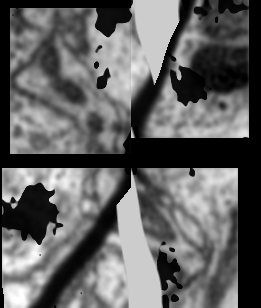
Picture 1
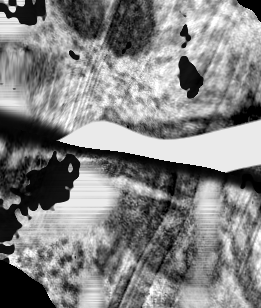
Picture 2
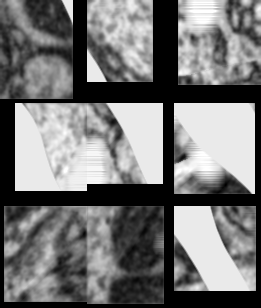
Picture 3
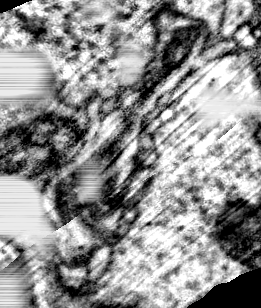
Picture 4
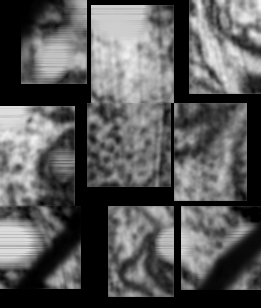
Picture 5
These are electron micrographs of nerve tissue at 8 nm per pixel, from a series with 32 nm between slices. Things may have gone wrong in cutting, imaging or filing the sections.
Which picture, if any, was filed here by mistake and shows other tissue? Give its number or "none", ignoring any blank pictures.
none

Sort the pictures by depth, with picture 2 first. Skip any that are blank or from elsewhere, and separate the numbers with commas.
2, 4, 5, 3, 1

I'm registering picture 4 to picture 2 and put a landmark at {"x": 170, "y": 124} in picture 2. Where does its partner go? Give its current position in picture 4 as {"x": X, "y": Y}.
{"x": 136, "y": 213}

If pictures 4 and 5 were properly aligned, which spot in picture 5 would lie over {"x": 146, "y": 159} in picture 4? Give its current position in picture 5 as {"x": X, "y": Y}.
{"x": 255, "y": 39}

